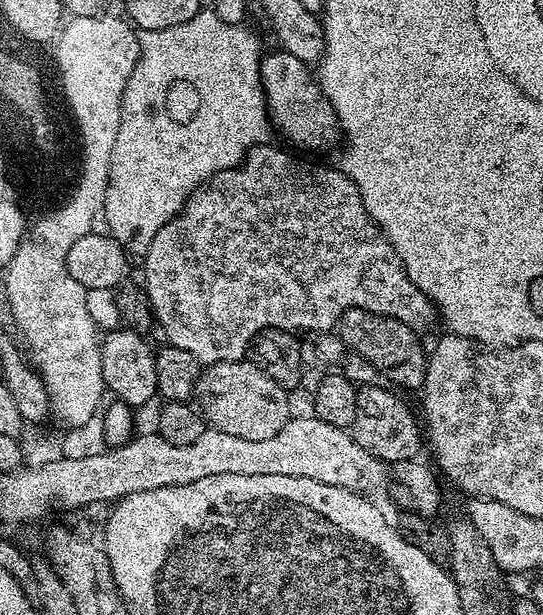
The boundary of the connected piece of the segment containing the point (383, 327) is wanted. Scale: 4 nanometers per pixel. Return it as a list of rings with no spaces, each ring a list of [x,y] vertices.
[[[348,310],[339,323],[339,336],[352,353],[363,356],[381,374],[386,383],[405,390],[420,391],[425,385],[427,350],[421,347],[418,331],[391,316],[366,310]]]

